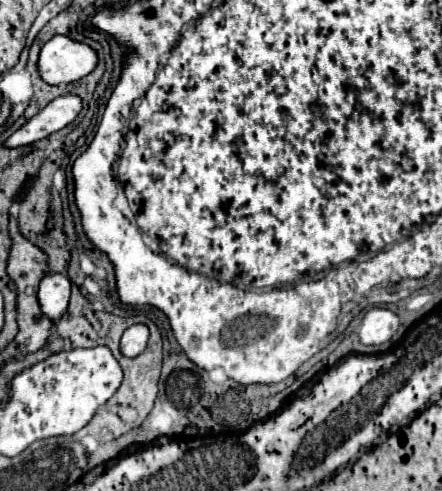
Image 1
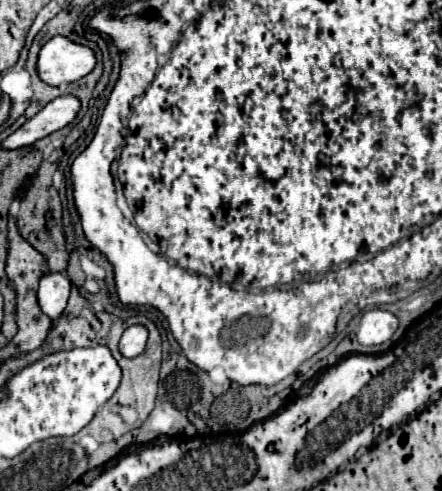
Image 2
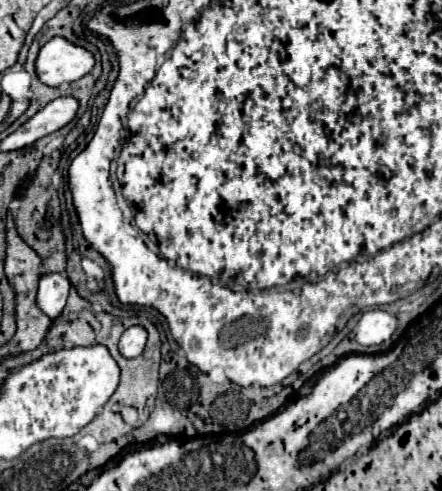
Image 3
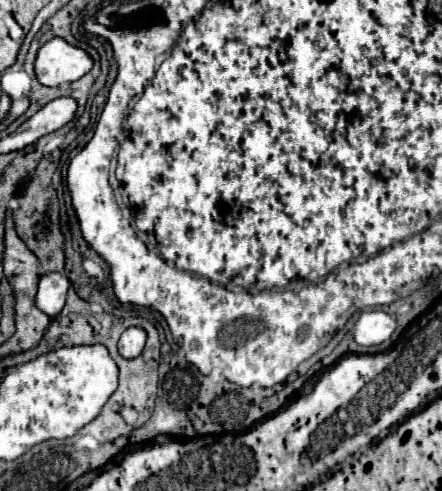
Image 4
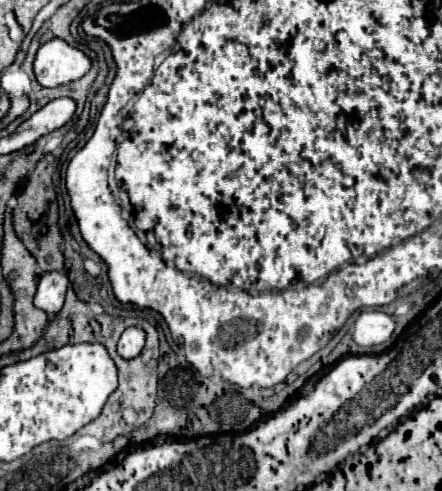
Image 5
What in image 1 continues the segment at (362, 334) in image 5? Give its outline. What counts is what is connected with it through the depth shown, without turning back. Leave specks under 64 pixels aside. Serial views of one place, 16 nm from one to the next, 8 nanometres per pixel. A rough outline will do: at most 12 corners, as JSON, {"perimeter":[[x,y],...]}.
{"perimeter":[[372,308],[360,326],[362,344],[384,344],[400,328],[400,316]]}

